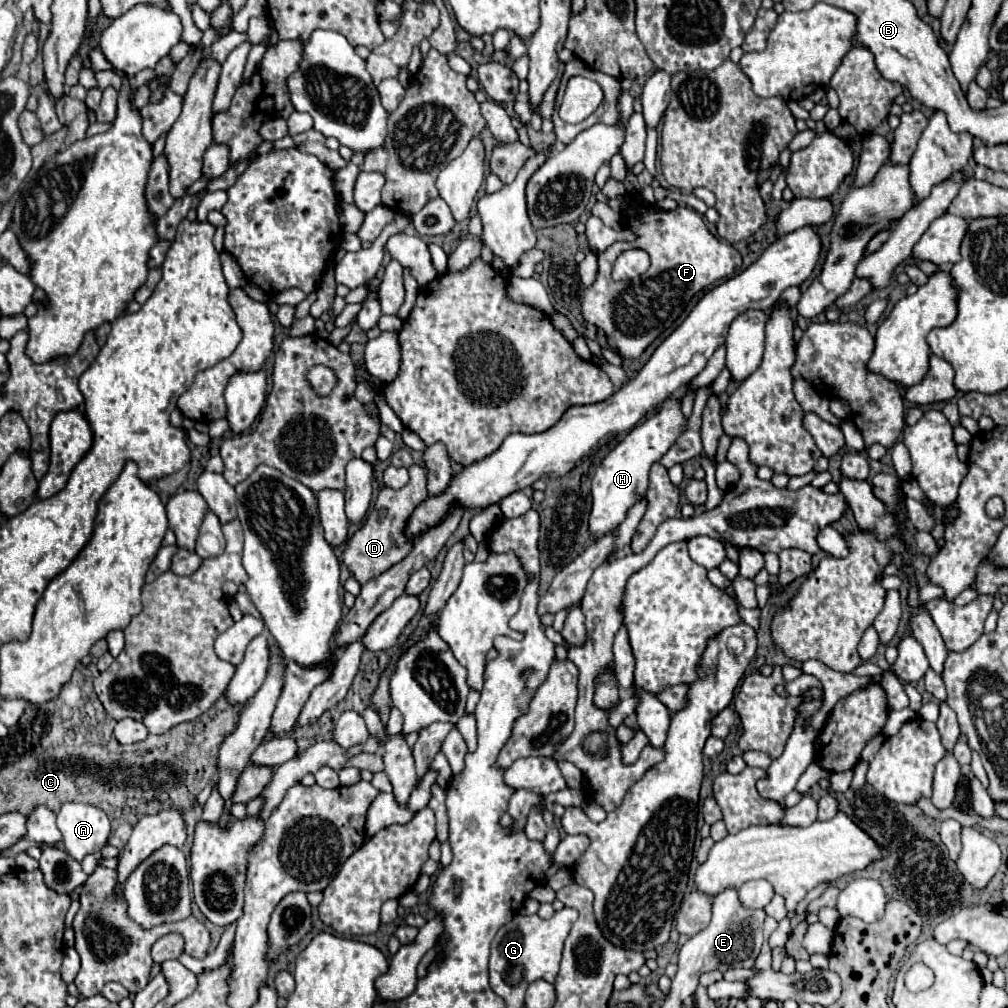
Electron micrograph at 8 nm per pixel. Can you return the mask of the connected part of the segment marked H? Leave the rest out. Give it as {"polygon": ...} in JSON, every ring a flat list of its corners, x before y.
{"polygon":[[667,399,659,413,645,419,637,427,633,427,627,437,603,459,599,465,593,481,591,481,591,493,593,493,593,507,589,515,589,533,593,539,601,539,609,533,613,533,627,517,627,509,641,501,647,493,647,477,649,469,655,461,659,461,669,447,675,443,675,439,685,429,685,417,681,413,681,405,677,399]]}

